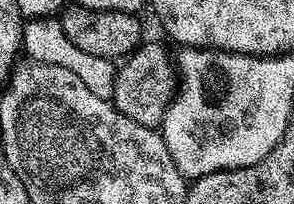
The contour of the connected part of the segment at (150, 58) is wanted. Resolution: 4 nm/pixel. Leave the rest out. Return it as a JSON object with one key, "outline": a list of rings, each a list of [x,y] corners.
{"outline":[[[144,42],[118,65],[110,101],[118,112],[125,114],[125,118],[133,118],[133,122],[137,122],[141,126],[158,129],[162,125],[165,118],[165,110],[171,105],[171,100],[175,97],[176,91],[177,68],[173,63],[172,53],[170,56],[159,44]]]}

